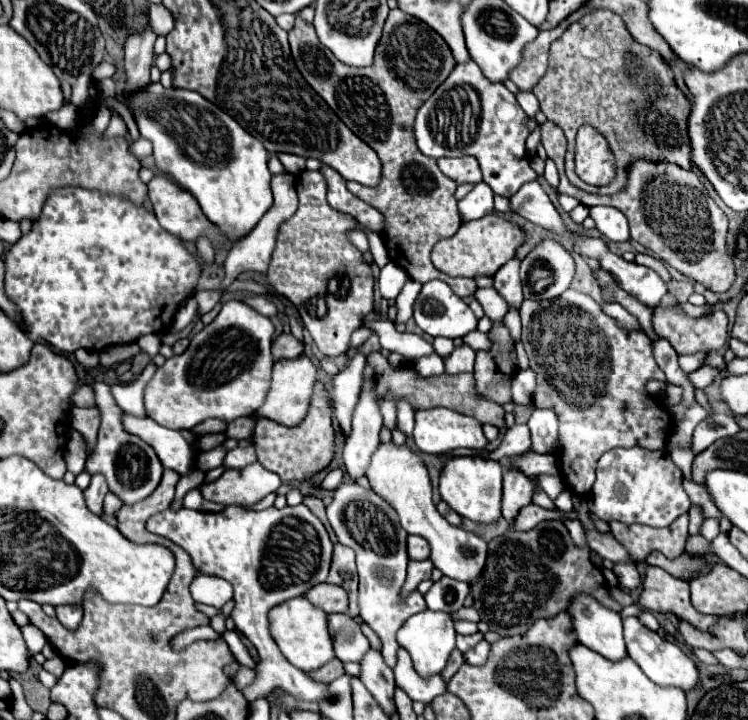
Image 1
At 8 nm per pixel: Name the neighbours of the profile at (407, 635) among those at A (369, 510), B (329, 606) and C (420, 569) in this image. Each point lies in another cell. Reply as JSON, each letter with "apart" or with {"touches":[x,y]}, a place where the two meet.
{"A":{"touches":[403,624]},"B":"apart","C":"apart"}

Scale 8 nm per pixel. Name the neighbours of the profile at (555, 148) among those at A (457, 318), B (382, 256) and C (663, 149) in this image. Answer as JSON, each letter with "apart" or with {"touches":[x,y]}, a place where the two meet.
{"A":"apart","B":"apart","C":{"touches":[627,171]}}

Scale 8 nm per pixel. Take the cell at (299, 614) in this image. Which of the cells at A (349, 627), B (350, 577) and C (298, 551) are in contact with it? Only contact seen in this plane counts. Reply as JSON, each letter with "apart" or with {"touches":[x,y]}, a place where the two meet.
{"A":{"touches":[331,636]},"B":"apart","C":{"touches":[276,642]}}

